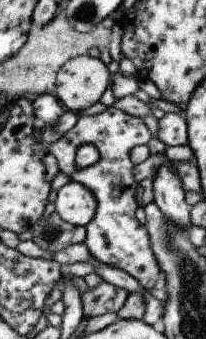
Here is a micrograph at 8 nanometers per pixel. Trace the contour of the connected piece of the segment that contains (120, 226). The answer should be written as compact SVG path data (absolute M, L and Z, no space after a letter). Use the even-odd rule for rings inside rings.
M114 105L108 106L106 111L101 114L78 115L78 122L75 126L60 141L54 144L46 145L41 141L42 133L40 127L38 127L38 131L35 134L39 142L56 156L61 172L70 174L73 177L73 181L89 187L90 191L93 191L94 195L97 196L98 211L93 221L87 226L87 238L85 241L93 257L103 264L127 271L146 291L152 289L159 279L161 270L153 254L152 245L150 245L150 235L146 235L145 227L140 225L135 218L136 201L134 201L134 191L136 191L136 183L132 179L132 167L135 165L130 161L129 154L132 147L148 143L148 140L152 137L142 120ZM86 143L91 143L96 147L100 156L97 162L94 162L91 166L78 169L76 167L76 153L78 153L78 147L86 145Z

